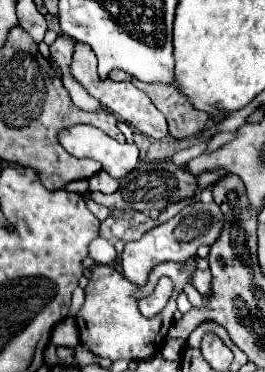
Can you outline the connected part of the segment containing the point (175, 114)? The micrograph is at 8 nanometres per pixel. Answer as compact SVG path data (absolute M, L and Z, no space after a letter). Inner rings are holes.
M113 70L109 74L111 80L131 80L137 88L141 88L151 100L153 104L163 112L163 116L167 118L169 124L169 134L177 140L181 138L189 138L195 136L197 132L201 132L209 120L209 116L205 112L197 112L179 92L173 84L147 84L147 82L139 82L135 80L131 74L123 72L123 70Z

